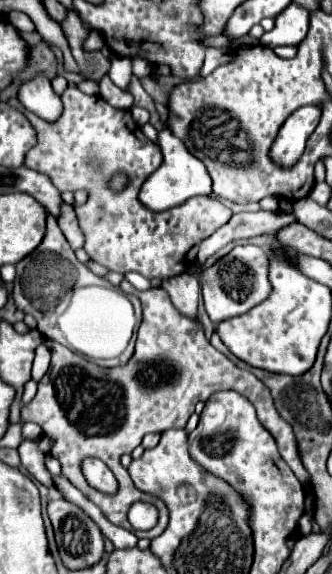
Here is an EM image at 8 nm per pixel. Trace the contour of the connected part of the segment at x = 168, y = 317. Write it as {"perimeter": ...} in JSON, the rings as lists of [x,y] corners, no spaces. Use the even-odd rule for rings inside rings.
{"perimeter":[[[126,279],[120,283],[120,289],[124,293],[136,295],[144,307],[144,321],[138,329],[136,351],[132,359],[126,365],[102,371],[98,365],[90,363],[78,353],[72,353],[60,343],[48,341],[46,345],[52,349],[50,369],[40,379],[36,397],[26,407],[22,407],[22,421],[38,423],[42,427],[42,435],[52,439],[50,455],[62,463],[62,475],[68,477],[92,503],[96,503],[112,523],[134,531],[136,537],[154,539],[168,525],[168,507],[162,499],[136,489],[128,471],[122,467],[120,457],[124,453],[132,453],[146,433],[184,427],[188,417],[194,413],[194,405],[198,401],[206,401],[216,391],[234,389],[256,407],[256,411],[260,413],[260,423],[276,439],[280,455],[290,465],[294,475],[302,481],[302,485],[312,491],[312,479],[300,461],[294,431],[278,415],[272,403],[270,389],[250,371],[236,367],[226,355],[214,349],[204,337],[200,321],[182,315],[170,303],[170,297],[164,289],[158,287],[138,291]],[[86,457],[102,459],[112,469],[118,481],[118,491],[114,495],[102,493],[88,485],[82,475],[82,461]],[[134,501],[150,501],[158,507],[160,519],[154,529],[136,531],[128,523],[126,513]]]}

